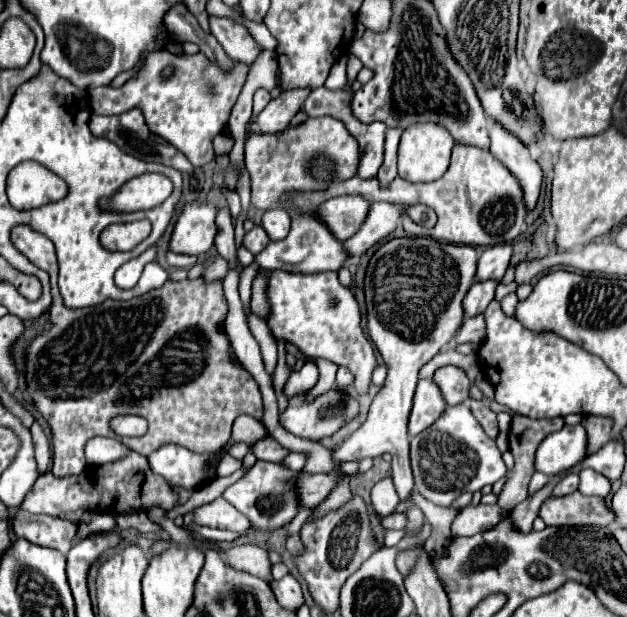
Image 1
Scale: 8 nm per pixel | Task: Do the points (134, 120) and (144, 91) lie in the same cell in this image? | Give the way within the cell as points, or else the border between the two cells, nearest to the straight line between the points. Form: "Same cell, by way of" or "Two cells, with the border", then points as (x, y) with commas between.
Two cells, with the border (107, 116), (123, 115), (124, 112), (132, 108), (139, 108), (144, 113), (145, 123), (148, 125), (149, 131), (152, 131), (153, 135), (158, 135)

